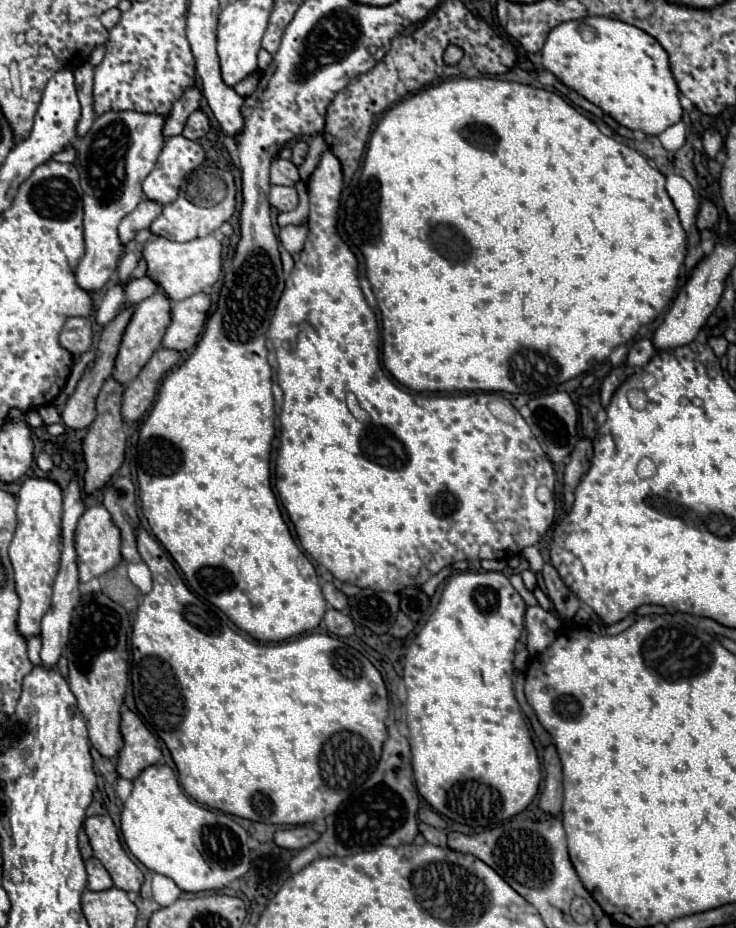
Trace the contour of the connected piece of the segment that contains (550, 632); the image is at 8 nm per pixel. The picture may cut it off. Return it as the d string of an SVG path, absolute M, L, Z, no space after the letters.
M529 607L525 613L525 629L527 629L527 651L529 655L537 655L549 643L555 641L561 629L561 621L541 607Z

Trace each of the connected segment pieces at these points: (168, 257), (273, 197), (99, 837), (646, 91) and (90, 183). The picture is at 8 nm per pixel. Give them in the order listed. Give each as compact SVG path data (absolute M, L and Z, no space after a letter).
M207 235L203 239L193 239L187 243L155 237L153 241L145 243L141 257L147 263L146 275L159 285L159 289L171 301L187 299L203 291L205 287L211 287L221 273L221 243L213 235Z
M271 185L269 201L279 211L293 211L297 207L297 191L295 191L295 187Z
M93 815L85 819L85 833L91 841L93 855L103 863L109 871L117 889L127 893L137 893L143 885L143 873L139 867L127 857L119 843L117 827L109 815Z
M583 17L577 21L565 21L557 25L545 41L543 47L543 67L557 75L557 79L567 85L569 89L583 95L587 101L603 109L607 115L611 115L619 125L625 125L629 129L639 129L647 135L659 135L669 125L681 121L683 109L677 99L677 83L669 71L669 59L663 47L645 31L627 25L617 19L609 17Z
M109 111L99 115L89 133L75 143L77 169L81 175L81 187L85 191L85 255L81 257L75 269L75 281L87 293L103 289L117 269L117 263L123 253L123 245L117 237L117 227L121 219L143 201L141 181L155 167L157 155L163 147L163 125L163 115L145 115L137 111Z

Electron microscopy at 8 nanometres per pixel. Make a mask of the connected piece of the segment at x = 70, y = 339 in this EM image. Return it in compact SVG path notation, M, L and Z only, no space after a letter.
M69 317L63 325L59 343L63 349L67 349L73 355L85 353L93 343L91 321L87 317Z

